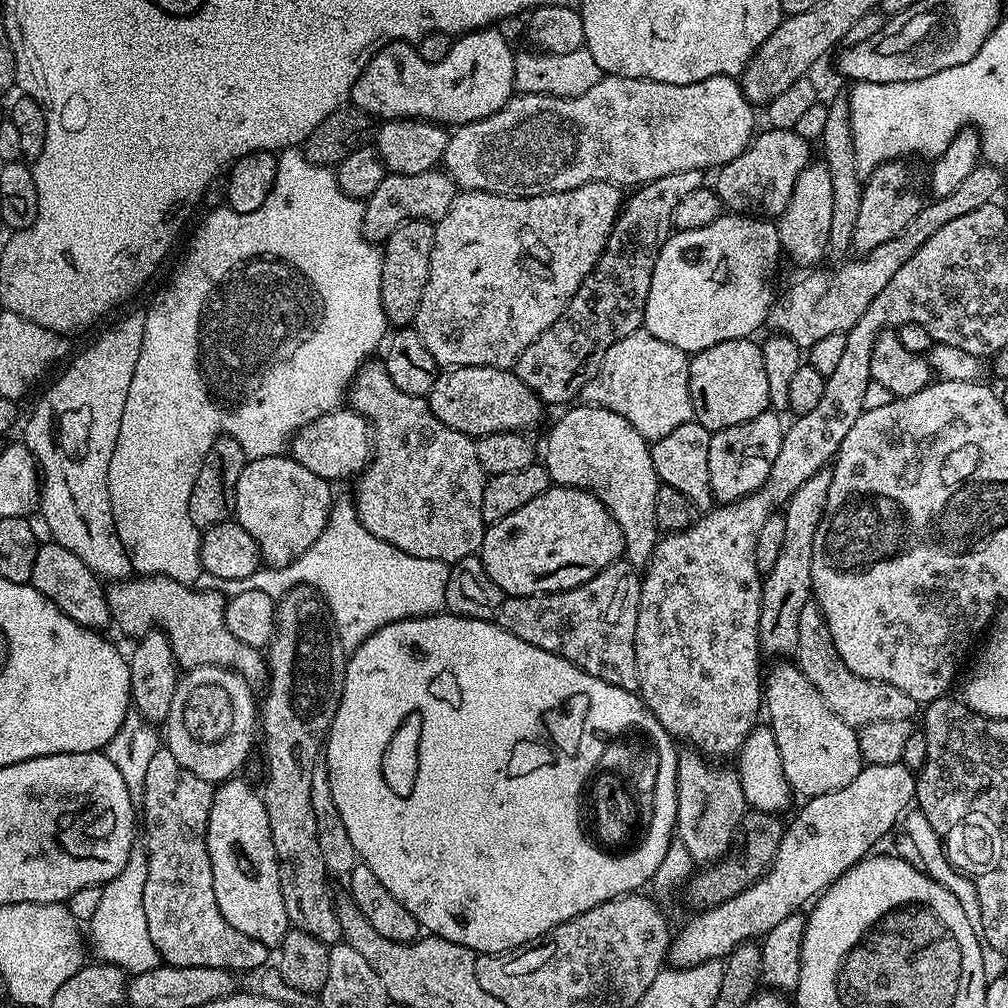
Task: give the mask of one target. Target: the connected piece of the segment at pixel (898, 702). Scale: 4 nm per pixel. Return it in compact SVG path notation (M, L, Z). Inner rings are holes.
M815 602L802 606L802 615L798 617L798 646L794 660L802 670L802 674L806 674L808 681L818 690L818 694L822 694L822 698L826 698L826 706L830 706L830 710L834 710L834 714L838 714L838 718L842 718L842 722L846 722L851 728L859 730L870 722L912 720L915 712L918 712L916 700L910 698L910 694L902 694L902 690L898 690L898 686L887 684L881 680L862 678L858 674L854 674L854 670L850 670L850 666L846 666L846 662L842 662L842 658L834 646L834 638L830 638L830 630L826 626L822 610Z

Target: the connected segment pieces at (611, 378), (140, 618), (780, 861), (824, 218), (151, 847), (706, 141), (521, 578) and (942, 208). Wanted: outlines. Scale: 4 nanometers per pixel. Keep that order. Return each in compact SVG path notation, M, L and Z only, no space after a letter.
M649 332L626 334L626 338L614 342L614 346L606 350L600 373L586 382L583 403L622 414L644 440L666 438L670 430L678 430L678 426L693 419L688 385L689 359L689 353L678 350L678 346L670 346L670 342L662 342L662 338L654 338Z
M142 576L109 583L106 588L112 624L131 638L148 632L161 631L168 637L181 669L218 666L231 668L253 686L268 679L268 662L259 648L246 646L230 634L226 626L226 597L219 590L201 590L165 576Z
M869 764L861 767L858 778L850 782L850 786L842 786L842 790L834 790L830 794L814 796L803 801L800 813L791 821L787 821L784 837L778 846L778 854L769 866L764 877L754 886L750 886L742 894L730 898L730 902L722 902L713 908L697 911L696 917L681 932L673 935L668 950L667 963L673 968L689 968L698 966L707 960L726 958L739 944L749 943L753 938L762 938L782 918L792 912L801 911L809 902L815 901L846 870L850 870L857 862L873 851L872 848L892 827L901 823L905 812L916 799L917 773L904 764Z
M823 162L809 163L807 168L802 170L802 174L798 174L798 182L794 182L794 194L790 194L790 202L786 206L786 210L780 217L776 229L780 235L780 247L783 255L788 256L796 264L812 264L808 266L816 266L821 259L827 257L826 242L830 238L830 217L832 216L834 203L834 186L830 186L830 170Z
M166 746L157 750L154 758L143 761L142 768L142 844L148 853L146 886L142 890L142 910L146 914L146 930L150 930L150 942L154 942L161 961L174 966L206 966L229 970L263 969L269 963L268 947L234 930L234 926L230 926L230 922L222 918L222 910L218 910L218 898L214 898L214 874L206 842L214 791L213 781L198 778L198 774L190 774L190 770L186 770L186 766L182 766L182 762L178 762L178 758L174 758L174 754L170 754Z
M604 76L586 94L570 98L516 94L502 110L478 122L459 125L448 137L442 168L457 189L499 196L541 196L574 190L590 182L639 186L666 178L666 174L719 170L726 162L738 158L757 131L752 112L755 112L753 105L731 76L715 76L686 86L646 78Z
M550 486L538 494L538 498L526 502L522 510L514 510L514 514L498 523L487 525L478 555L482 566L486 566L486 574L494 578L505 597L549 596L552 592L565 592L574 586L582 586L582 582L590 582L596 572L606 570L606 566L621 559L624 539L618 522L614 522L610 510L606 510L594 494L581 488Z
M980 162L970 171L955 191L945 197L929 199L910 218L910 222L890 242L882 242L882 246L874 246L874 250L861 255L860 260L849 259L847 262L837 263L829 272L812 270L809 276L801 278L797 284L792 284L784 293L777 295L772 301L772 308L768 311L767 327L777 336L790 338L802 350L810 349L814 342L827 338L829 334L844 334L851 330L854 322L866 314L866 306L882 294L886 282L902 270L906 262L910 262L912 255L930 238L930 234L942 230L946 222L954 222L954 218L962 218L962 214L970 214L970 210L978 210L978 206L986 206L997 199L1000 187L1004 184L1004 176L999 167L987 162Z

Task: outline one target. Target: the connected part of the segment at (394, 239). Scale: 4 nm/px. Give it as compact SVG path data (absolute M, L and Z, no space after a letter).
M407 220L383 245L382 298L393 329L409 327L416 319L416 311L422 302L422 290L430 278L430 254L434 246L436 226L430 220Z

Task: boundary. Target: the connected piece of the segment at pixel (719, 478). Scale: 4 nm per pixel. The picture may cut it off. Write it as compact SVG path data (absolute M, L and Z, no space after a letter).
M769 410L758 414L758 418L750 418L750 422L742 422L738 426L724 428L721 432L713 432L710 438L710 486L712 495L720 504L734 504L745 500L759 490L770 478L770 470L774 466L774 458L778 458L778 450L782 450L782 438L785 425L780 424L781 417Z

